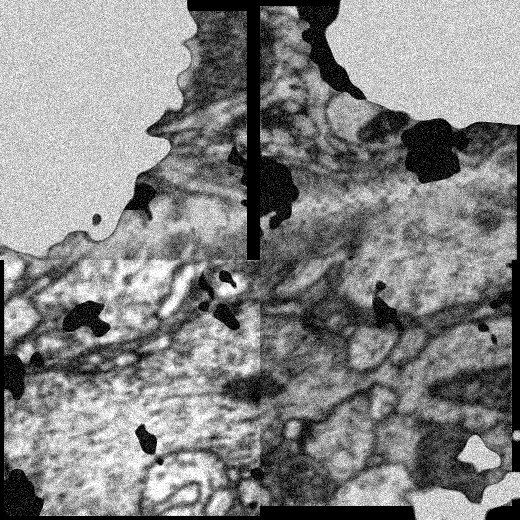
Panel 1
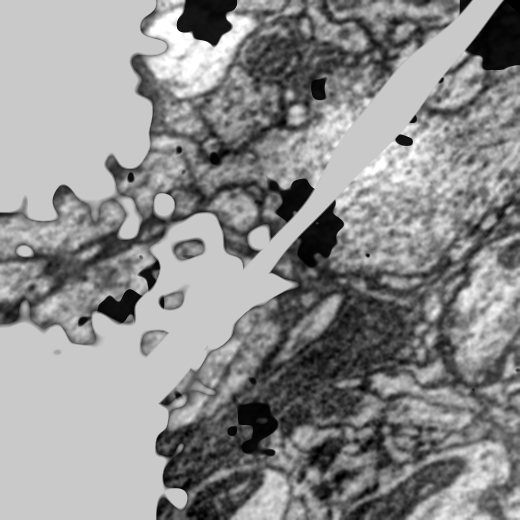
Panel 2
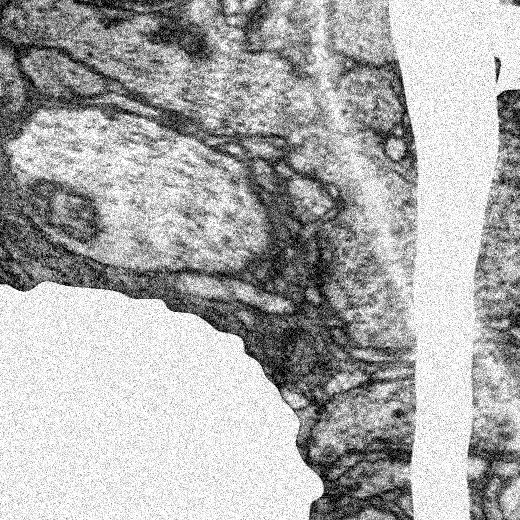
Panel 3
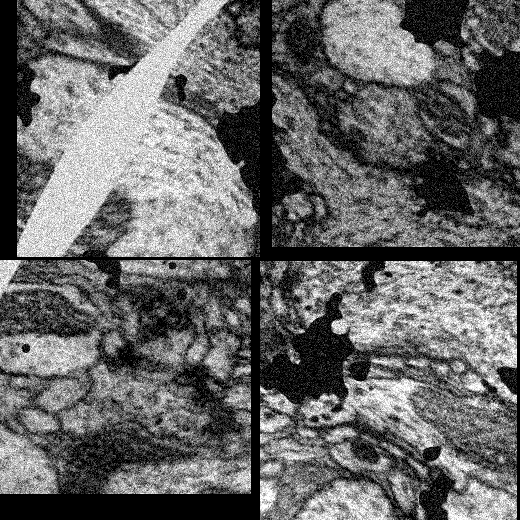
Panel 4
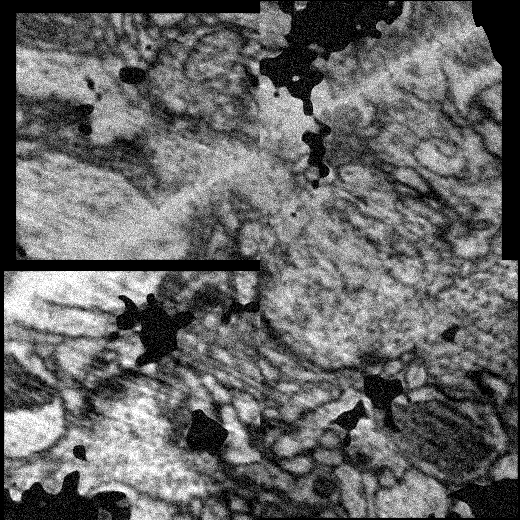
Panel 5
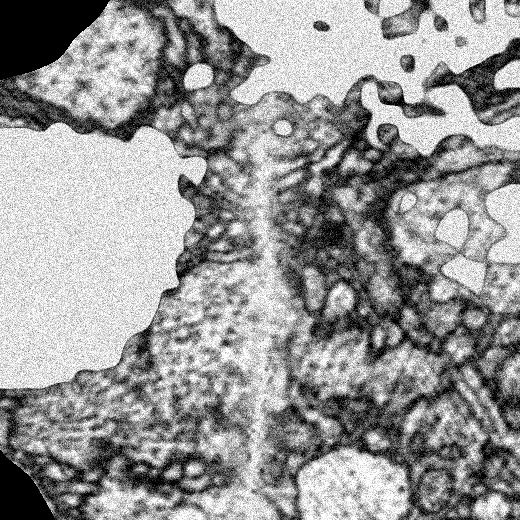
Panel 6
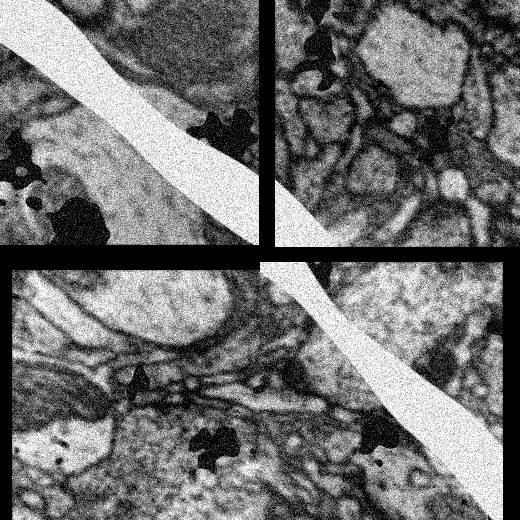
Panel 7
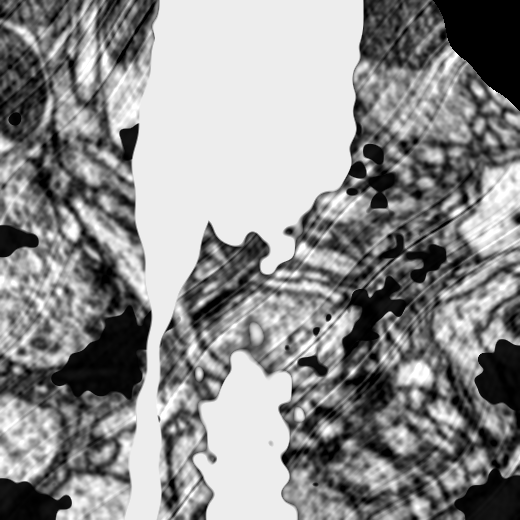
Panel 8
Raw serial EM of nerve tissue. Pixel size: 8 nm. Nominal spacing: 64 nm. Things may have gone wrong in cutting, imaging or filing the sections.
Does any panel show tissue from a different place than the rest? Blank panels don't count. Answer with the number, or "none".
none

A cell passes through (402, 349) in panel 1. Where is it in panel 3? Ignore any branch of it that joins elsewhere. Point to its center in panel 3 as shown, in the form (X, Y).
(261, 148)

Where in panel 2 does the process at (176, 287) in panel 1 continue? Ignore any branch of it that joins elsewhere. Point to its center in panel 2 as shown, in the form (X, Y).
(450, 288)

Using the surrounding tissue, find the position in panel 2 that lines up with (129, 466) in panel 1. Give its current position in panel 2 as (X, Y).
(501, 90)

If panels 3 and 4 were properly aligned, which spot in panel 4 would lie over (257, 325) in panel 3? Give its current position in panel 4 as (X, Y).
(234, 306)

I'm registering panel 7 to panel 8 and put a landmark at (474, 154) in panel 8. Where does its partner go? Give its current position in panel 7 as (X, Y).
(342, 50)

